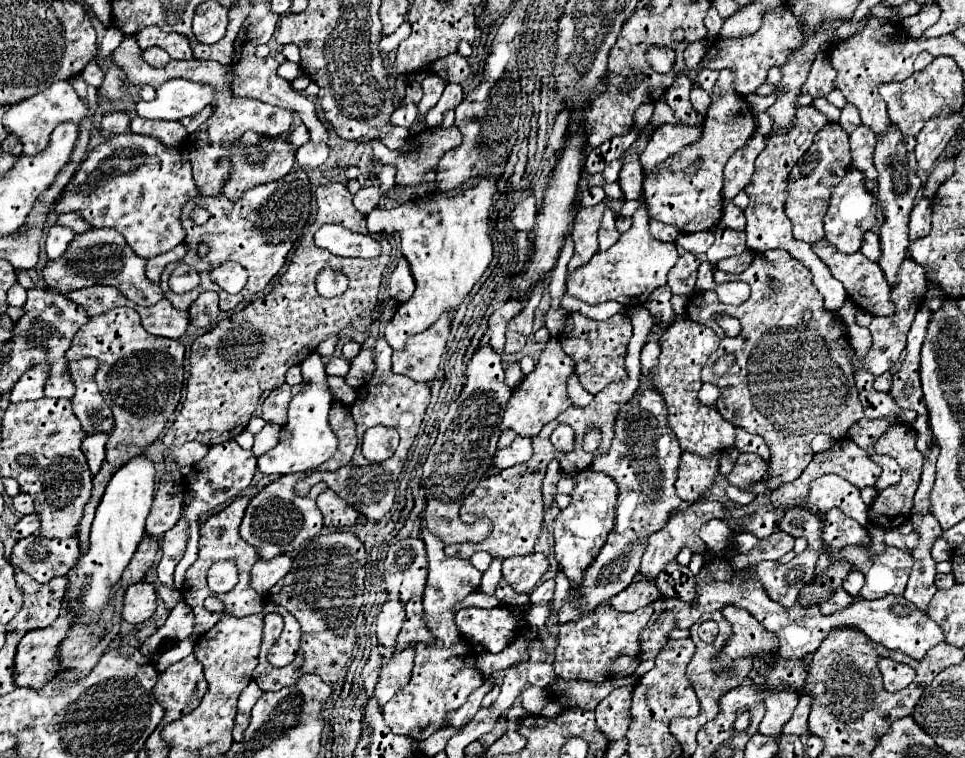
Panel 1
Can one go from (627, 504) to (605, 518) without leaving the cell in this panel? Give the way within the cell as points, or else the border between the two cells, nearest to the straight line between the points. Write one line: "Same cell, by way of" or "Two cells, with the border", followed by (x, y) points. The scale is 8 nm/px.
Two cells, with the border (574, 592), (581, 590), (580, 581), (582, 581), (583, 572), (595, 560), (615, 525), (615, 508), (620, 494), (619, 485), (608, 474), (596, 471)

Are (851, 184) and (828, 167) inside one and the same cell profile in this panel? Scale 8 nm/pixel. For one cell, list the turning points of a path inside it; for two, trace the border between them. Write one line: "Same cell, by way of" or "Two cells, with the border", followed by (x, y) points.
Two cells, with the border (825, 239), (823, 220), (825, 214), (827, 214), (833, 190), (843, 180), (848, 169), (852, 167)

